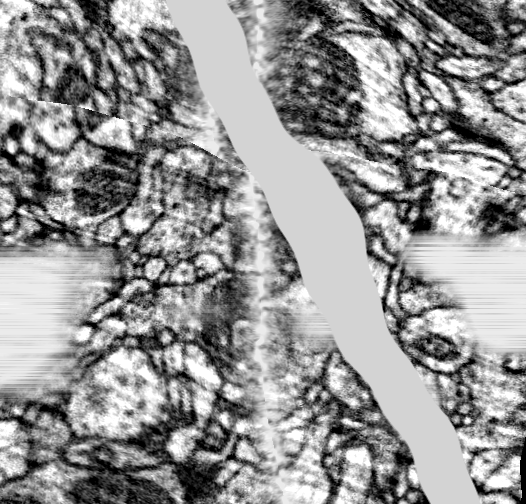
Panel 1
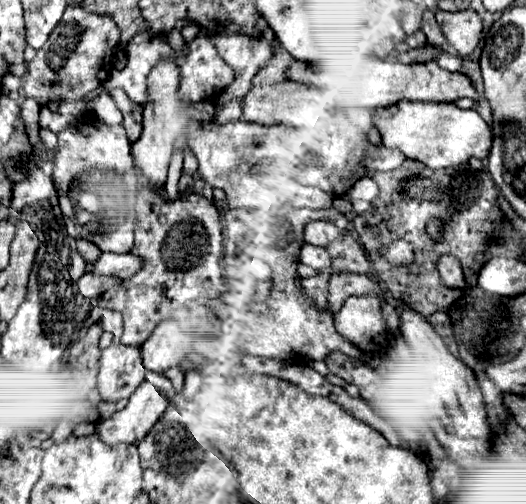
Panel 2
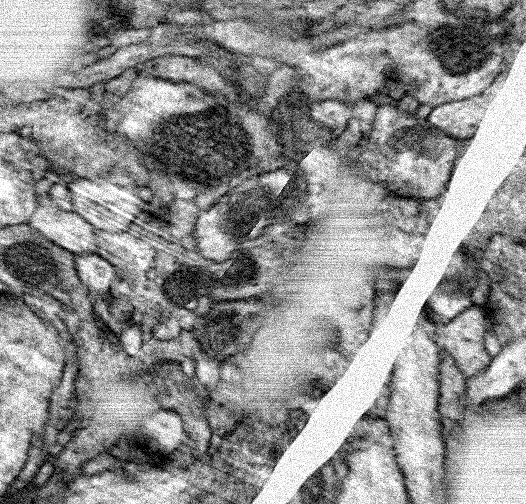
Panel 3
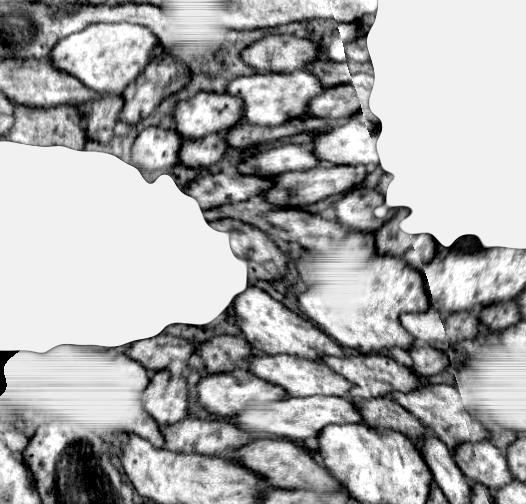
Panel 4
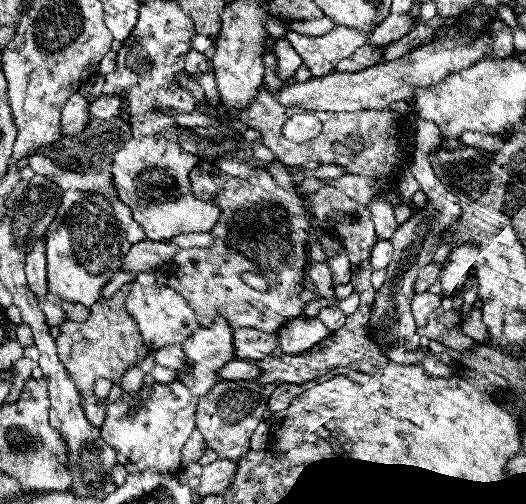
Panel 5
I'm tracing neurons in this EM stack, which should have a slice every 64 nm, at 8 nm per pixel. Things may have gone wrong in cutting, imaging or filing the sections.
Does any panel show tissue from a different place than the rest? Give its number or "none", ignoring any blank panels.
4

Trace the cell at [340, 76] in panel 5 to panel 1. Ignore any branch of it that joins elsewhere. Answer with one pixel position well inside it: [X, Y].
[348, 498]

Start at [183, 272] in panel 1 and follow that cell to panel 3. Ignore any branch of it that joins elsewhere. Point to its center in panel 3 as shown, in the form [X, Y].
[186, 319]

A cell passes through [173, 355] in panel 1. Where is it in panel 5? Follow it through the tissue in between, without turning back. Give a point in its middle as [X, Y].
[382, 254]

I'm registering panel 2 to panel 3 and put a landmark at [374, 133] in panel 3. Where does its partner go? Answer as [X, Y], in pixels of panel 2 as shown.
[51, 100]

